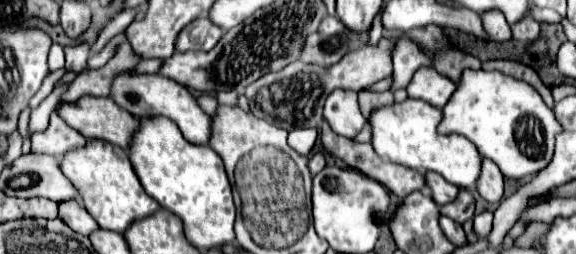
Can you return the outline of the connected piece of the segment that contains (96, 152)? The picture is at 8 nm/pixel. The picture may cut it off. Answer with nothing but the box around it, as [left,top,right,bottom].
[61,138,159,234]

